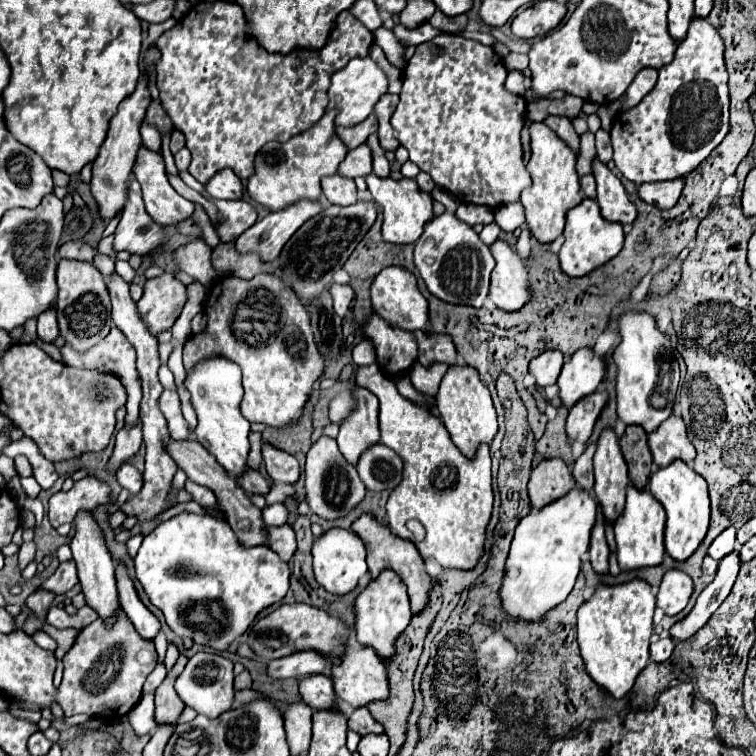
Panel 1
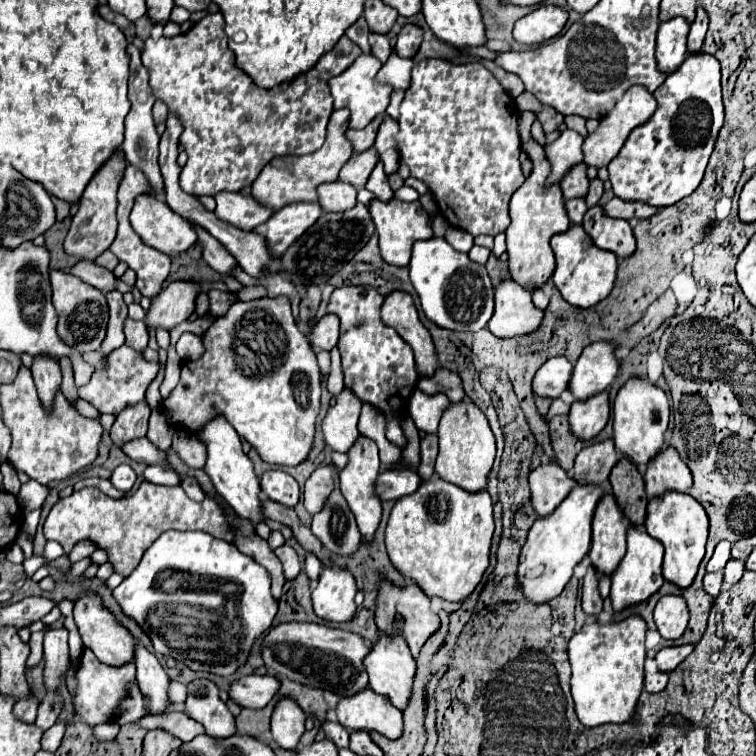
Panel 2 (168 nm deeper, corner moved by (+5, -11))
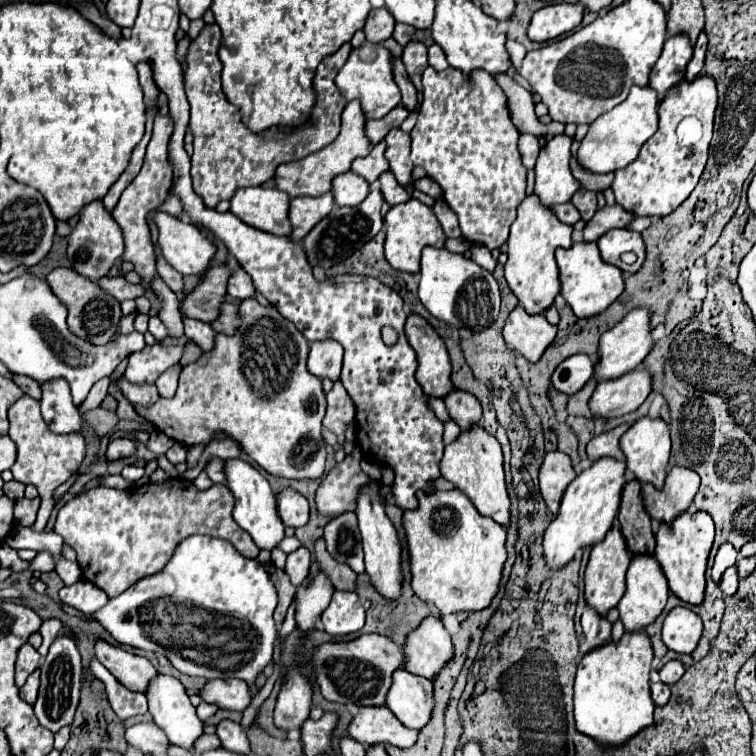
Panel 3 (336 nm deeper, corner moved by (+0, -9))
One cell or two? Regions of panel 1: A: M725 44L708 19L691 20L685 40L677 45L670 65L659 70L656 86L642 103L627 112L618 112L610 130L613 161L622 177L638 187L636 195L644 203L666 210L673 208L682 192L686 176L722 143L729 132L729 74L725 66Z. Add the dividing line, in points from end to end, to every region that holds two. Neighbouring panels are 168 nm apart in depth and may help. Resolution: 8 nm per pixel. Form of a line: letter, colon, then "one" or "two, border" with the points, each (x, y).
A: two, border (684, 179), (645, 181), (637, 185)

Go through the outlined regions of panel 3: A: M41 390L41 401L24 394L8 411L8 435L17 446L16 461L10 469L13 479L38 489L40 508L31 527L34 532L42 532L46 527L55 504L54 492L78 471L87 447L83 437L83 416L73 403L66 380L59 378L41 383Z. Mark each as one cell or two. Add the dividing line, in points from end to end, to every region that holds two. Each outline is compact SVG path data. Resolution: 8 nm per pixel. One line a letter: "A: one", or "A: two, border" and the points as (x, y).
A: two, border (40, 402), (41, 417), (45, 425), (52, 431), (58, 434), (69, 432), (82, 433)

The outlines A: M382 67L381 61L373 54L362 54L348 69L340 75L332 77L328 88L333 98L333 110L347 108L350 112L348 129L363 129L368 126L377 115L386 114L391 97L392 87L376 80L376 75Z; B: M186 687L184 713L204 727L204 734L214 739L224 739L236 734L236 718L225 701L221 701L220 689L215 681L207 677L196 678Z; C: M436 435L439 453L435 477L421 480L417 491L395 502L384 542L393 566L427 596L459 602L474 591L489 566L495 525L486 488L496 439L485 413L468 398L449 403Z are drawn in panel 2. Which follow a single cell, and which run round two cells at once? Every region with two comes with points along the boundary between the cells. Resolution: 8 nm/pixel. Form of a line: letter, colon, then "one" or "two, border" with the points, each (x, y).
A: one
B: one
C: two, border (435, 477), (448, 480), (472, 493), (482, 489), (485, 490)

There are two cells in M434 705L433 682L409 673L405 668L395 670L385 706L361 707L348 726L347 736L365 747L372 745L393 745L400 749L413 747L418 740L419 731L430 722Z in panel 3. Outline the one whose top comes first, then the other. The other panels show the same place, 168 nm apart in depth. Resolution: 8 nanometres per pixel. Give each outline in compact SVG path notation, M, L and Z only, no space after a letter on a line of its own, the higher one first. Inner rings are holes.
M405 668L394 671L385 707L402 725L420 731L430 722L434 705L433 682L409 673Z
M361 707L348 726L347 736L365 747L393 745L407 749L415 745L419 731L402 725L388 707Z

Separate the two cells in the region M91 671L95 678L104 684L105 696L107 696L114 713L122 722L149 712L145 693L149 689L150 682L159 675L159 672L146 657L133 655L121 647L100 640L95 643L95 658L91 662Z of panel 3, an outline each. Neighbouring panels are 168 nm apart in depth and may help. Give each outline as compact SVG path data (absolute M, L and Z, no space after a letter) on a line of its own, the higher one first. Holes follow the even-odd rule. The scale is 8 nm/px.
M107 641L95 643L95 659L134 693L147 693L150 682L159 675L157 668L146 657L133 655Z
M95 658L91 662L91 671L95 678L104 684L105 696L107 696L114 713L122 722L149 712L145 694L134 693L134 691L126 689L126 686L118 682L116 677L109 673L106 667L103 667Z

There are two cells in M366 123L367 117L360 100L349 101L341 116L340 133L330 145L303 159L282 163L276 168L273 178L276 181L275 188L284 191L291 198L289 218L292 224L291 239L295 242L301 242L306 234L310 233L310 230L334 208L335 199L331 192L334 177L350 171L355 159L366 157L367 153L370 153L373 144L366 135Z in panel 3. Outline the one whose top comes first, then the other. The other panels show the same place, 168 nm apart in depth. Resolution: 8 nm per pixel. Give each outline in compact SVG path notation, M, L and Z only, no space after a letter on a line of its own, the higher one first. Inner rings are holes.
M360 100L347 102L341 116L341 128L338 137L330 145L316 151L316 153L278 166L273 178L276 181L275 188L284 191L290 198L298 196L317 197L331 191L334 177L350 171L355 159L366 157L367 153L370 153L373 144L366 135L366 123L367 117L365 117Z
M331 191L317 197L291 198L289 206L289 218L292 224L291 239L301 242L320 220L329 215L334 206L335 199Z

